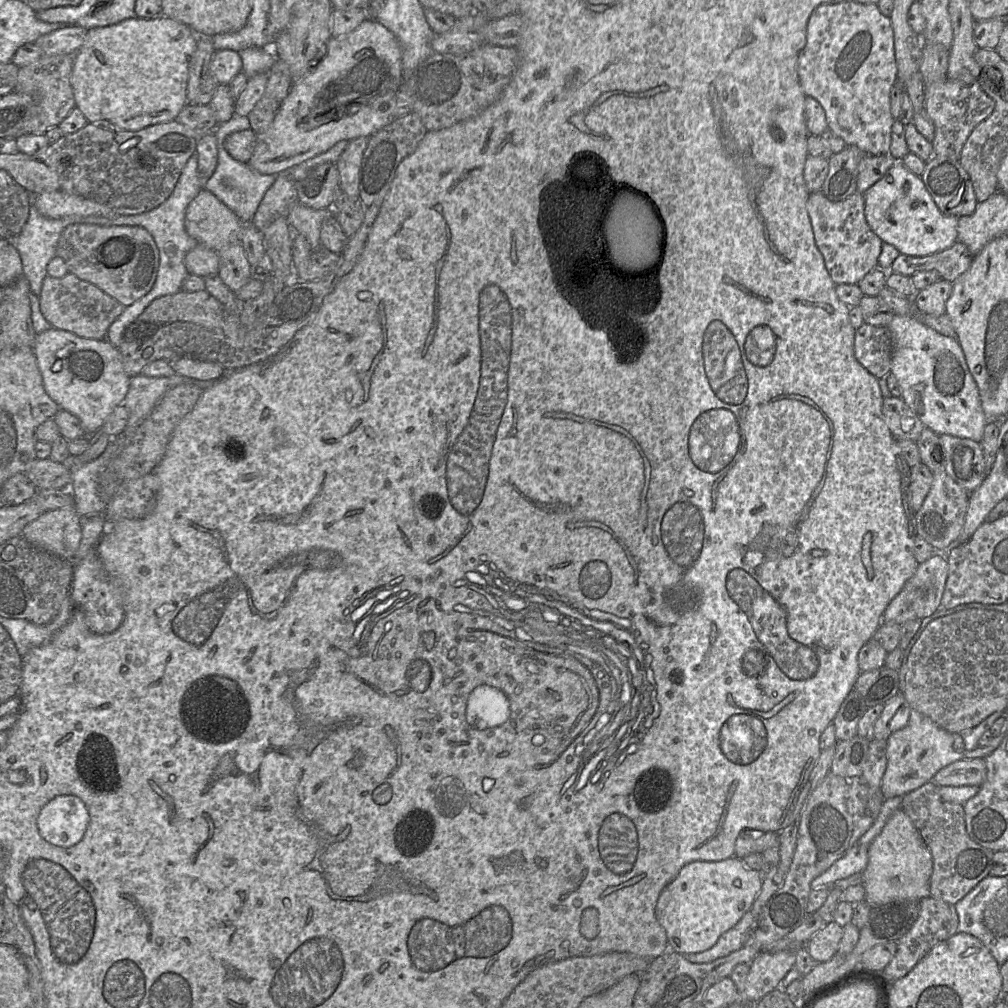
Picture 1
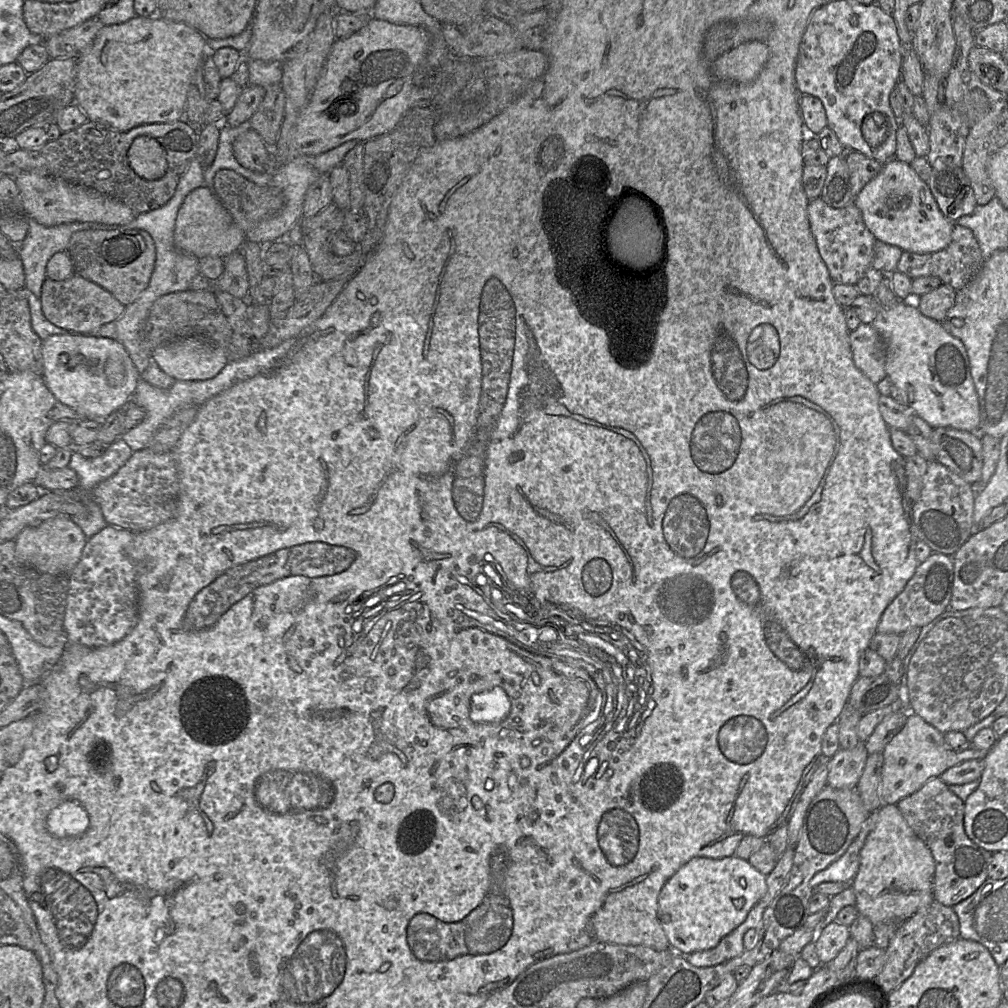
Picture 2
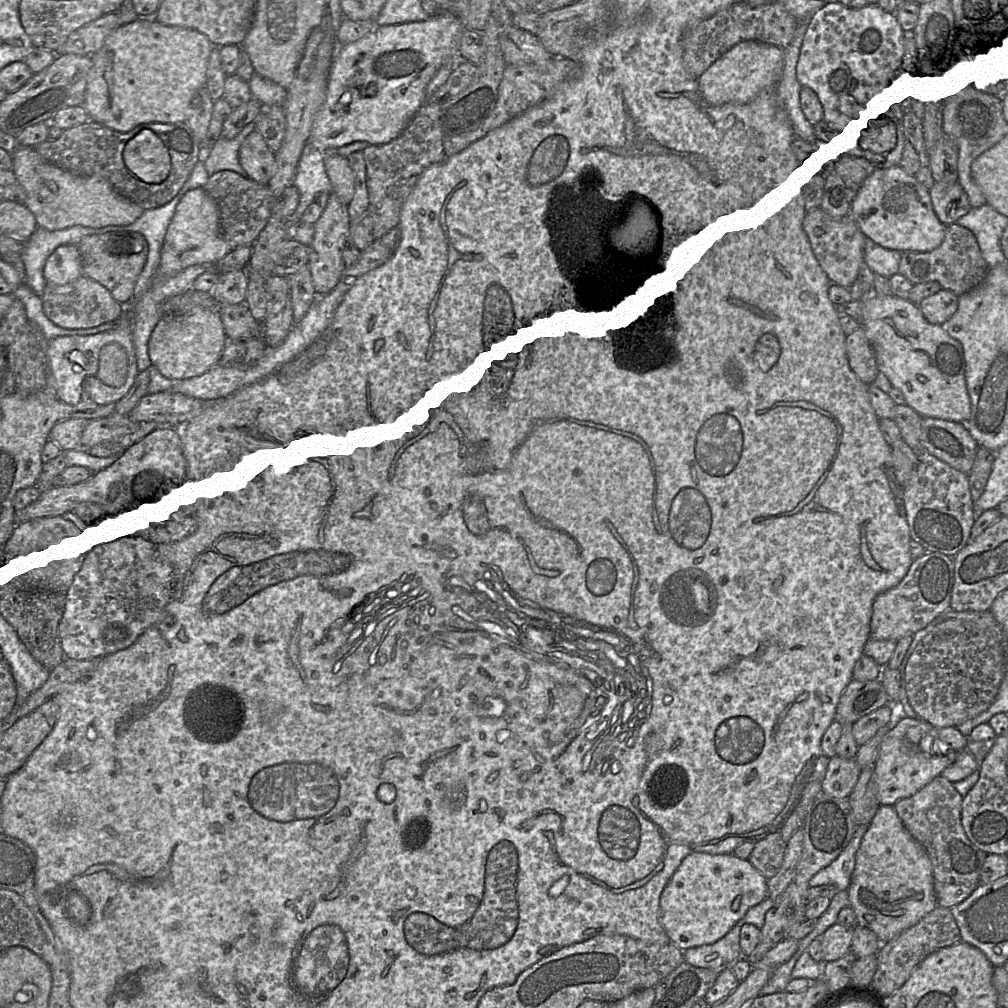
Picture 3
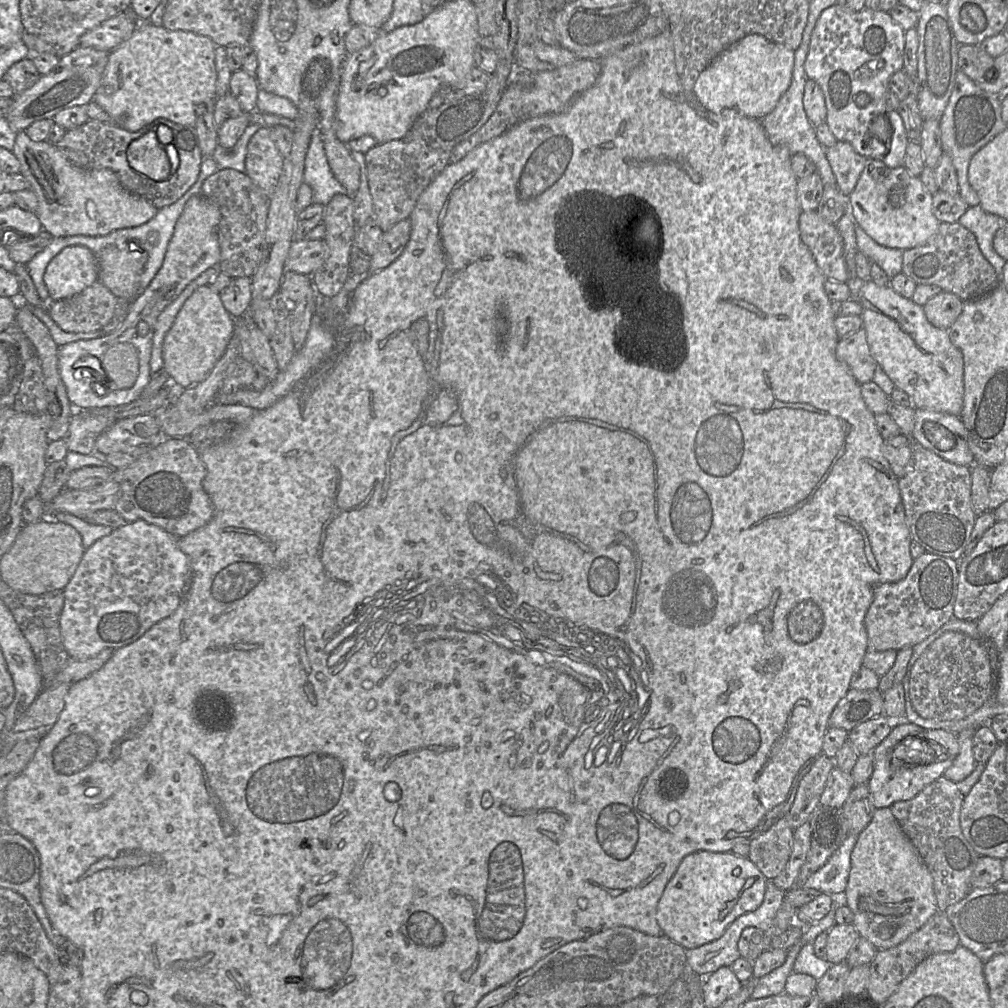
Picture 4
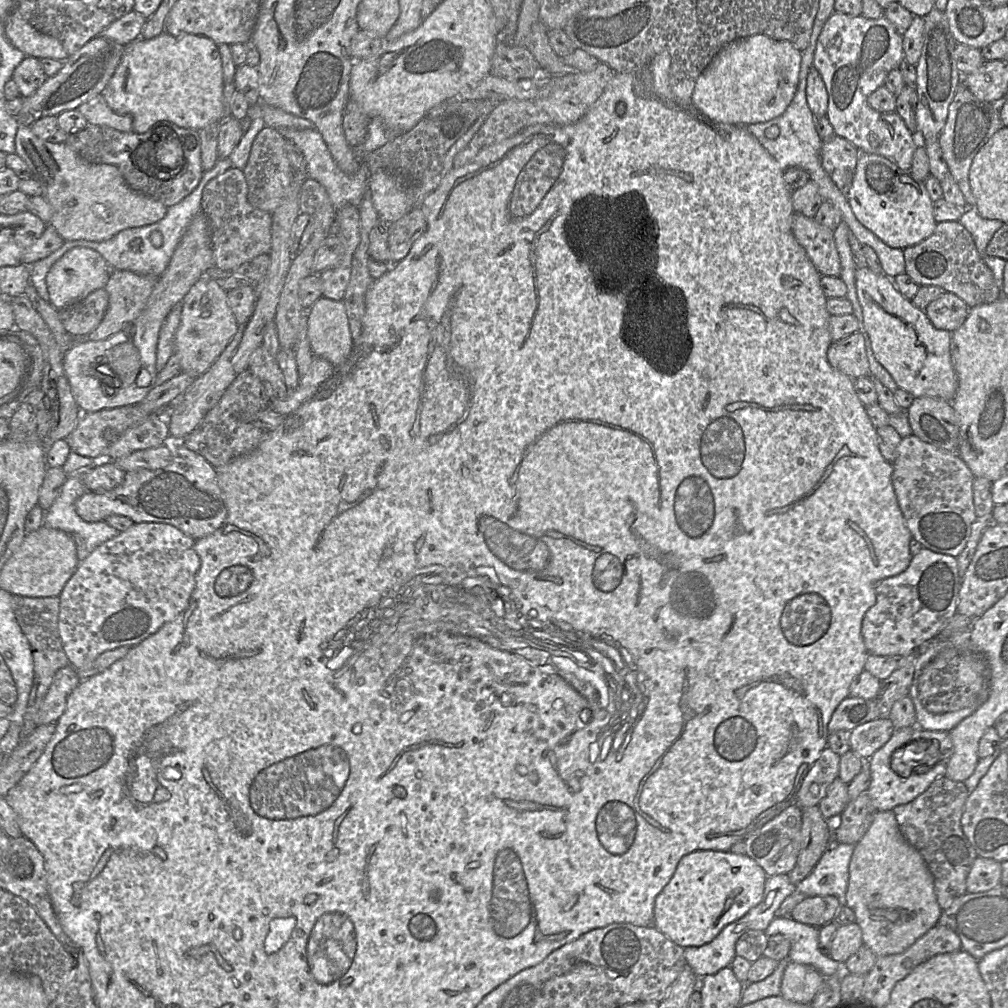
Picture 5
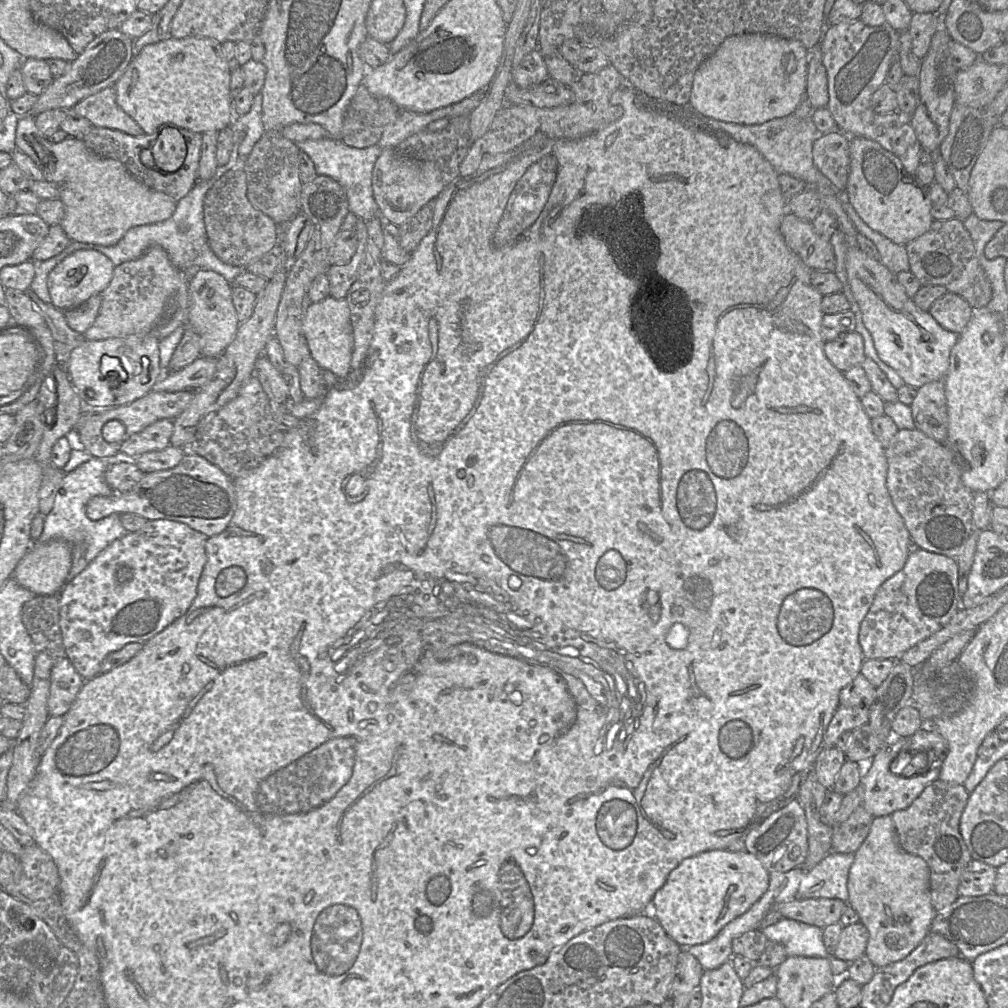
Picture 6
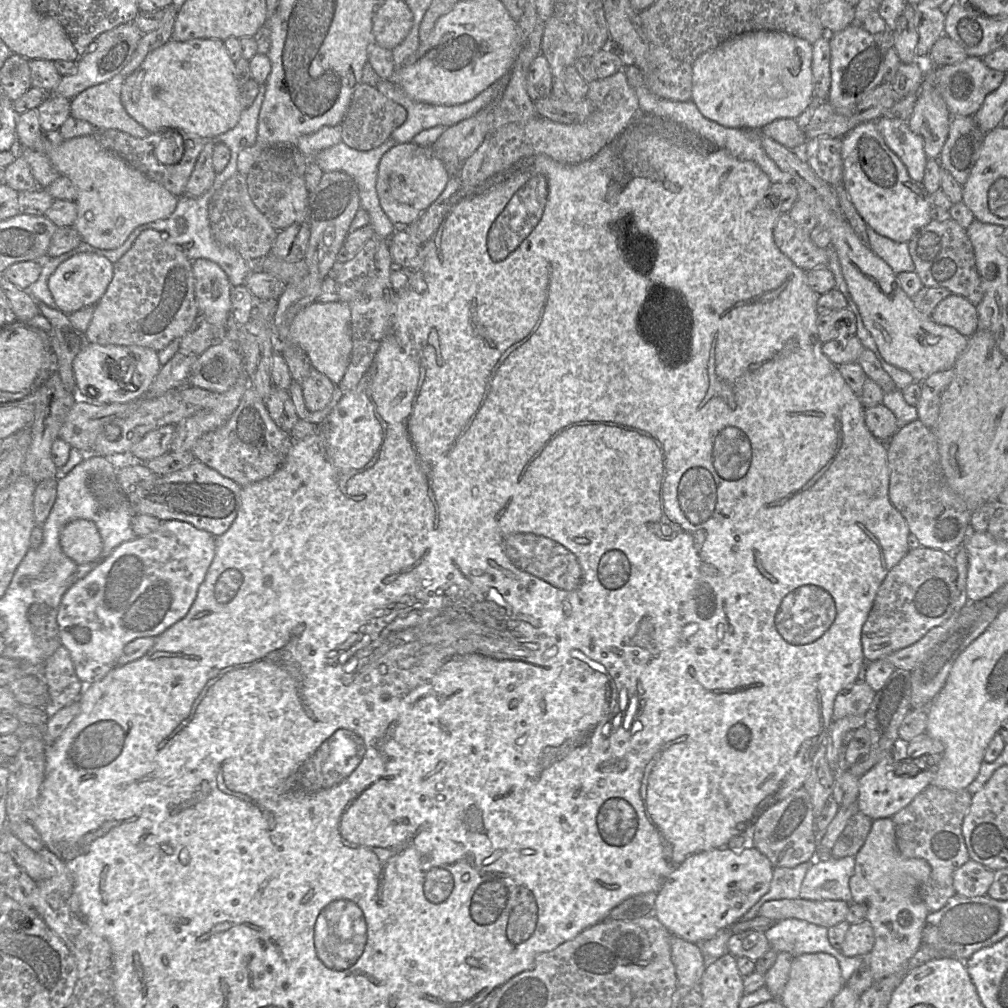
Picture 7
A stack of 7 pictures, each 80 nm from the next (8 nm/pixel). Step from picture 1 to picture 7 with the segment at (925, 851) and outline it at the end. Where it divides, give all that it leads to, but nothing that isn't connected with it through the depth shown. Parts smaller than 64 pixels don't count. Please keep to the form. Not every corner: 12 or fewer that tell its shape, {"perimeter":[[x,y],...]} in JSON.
{"perimeter":[[892,818],[872,821],[854,858],[874,981],[923,943],[931,867],[900,854]]}

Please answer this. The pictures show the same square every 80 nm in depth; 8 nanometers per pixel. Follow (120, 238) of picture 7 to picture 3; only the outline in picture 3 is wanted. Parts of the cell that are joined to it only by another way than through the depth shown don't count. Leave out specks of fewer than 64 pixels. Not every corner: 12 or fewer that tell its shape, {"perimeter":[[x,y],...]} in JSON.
{"perimeter":[[19,145],[12,171],[38,227],[126,226],[145,211],[106,179]]}

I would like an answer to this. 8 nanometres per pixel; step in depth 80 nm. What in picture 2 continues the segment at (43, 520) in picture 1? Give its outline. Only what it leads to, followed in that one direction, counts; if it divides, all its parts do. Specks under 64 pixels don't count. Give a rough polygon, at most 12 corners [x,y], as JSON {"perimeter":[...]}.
{"perimeter":[[60,513],[15,538],[17,560],[69,575],[86,536]]}

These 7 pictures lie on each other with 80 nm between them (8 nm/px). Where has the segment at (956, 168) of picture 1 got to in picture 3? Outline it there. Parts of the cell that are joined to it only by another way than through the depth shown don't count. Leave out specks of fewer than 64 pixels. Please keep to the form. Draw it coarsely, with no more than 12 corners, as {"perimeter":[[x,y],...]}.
{"perimeter":[[937,181],[930,196],[937,217],[954,224],[972,208],[959,182]]}

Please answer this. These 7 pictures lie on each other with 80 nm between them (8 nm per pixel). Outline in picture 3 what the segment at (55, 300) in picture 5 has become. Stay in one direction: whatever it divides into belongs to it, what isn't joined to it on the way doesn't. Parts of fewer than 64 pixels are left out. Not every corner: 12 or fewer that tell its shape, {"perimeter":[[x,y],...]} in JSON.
{"perimeter":[[76,245],[58,247],[44,266],[50,284],[82,275]]}

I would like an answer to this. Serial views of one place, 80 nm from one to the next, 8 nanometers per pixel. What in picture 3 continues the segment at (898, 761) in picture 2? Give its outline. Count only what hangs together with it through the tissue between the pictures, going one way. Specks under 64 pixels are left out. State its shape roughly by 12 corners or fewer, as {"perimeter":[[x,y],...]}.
{"perimeter":[[902,717],[874,766],[880,805],[894,806],[958,756],[922,718]]}

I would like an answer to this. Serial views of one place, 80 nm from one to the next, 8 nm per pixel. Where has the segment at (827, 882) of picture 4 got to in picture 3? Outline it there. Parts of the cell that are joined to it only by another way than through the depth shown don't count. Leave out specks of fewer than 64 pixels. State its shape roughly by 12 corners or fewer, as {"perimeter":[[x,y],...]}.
{"perimeter":[[868,826],[856,828],[838,857],[810,879],[810,887],[848,889]]}

